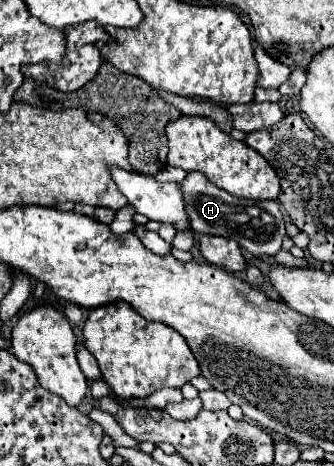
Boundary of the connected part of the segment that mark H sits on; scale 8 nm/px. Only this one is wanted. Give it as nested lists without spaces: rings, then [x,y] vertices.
[[[188,172],[180,182],[180,190],[186,202],[186,214],[190,220],[190,228],[200,234],[224,236],[236,240],[242,248],[246,248],[254,256],[274,256],[282,248],[282,238],[286,236],[284,214],[280,210],[278,200],[244,200],[236,198],[222,188],[216,188],[208,178],[200,172]]]

